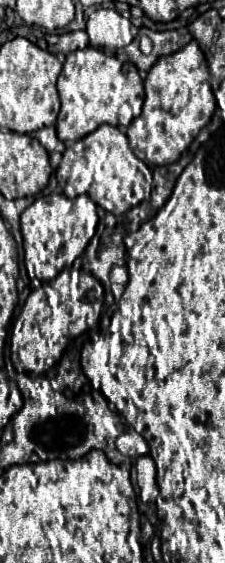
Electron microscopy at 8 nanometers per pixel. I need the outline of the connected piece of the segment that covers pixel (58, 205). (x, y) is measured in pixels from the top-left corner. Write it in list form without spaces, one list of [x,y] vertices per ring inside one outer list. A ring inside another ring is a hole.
[[[48,194],[36,198],[36,202],[28,206],[20,218],[24,262],[29,278],[50,282],[62,268],[72,266],[96,234],[98,222],[97,204],[86,194],[74,199],[66,198],[64,194]]]

